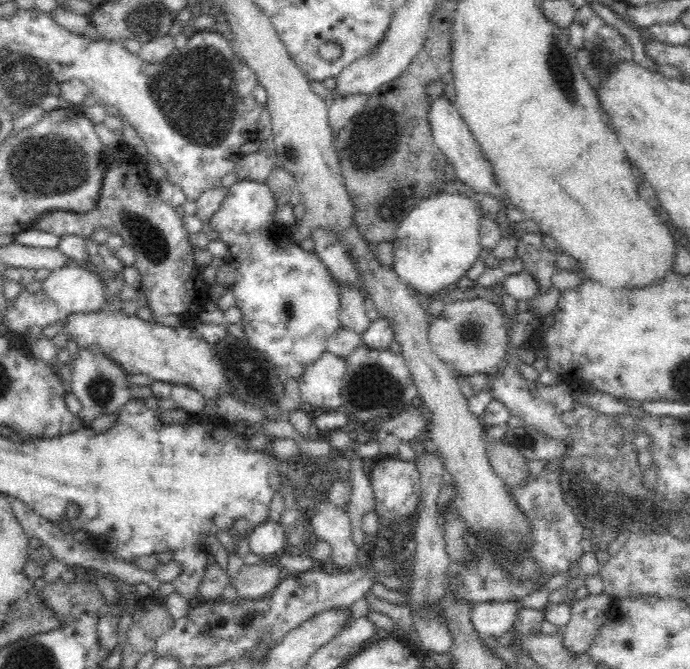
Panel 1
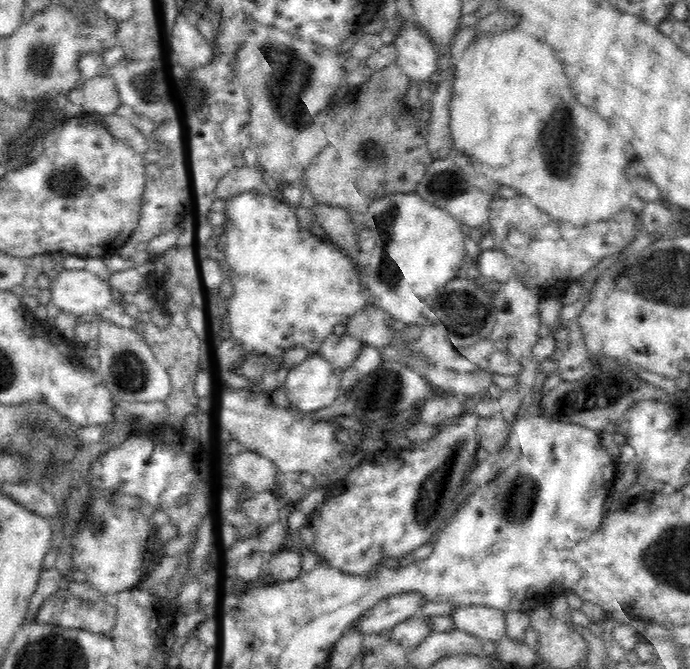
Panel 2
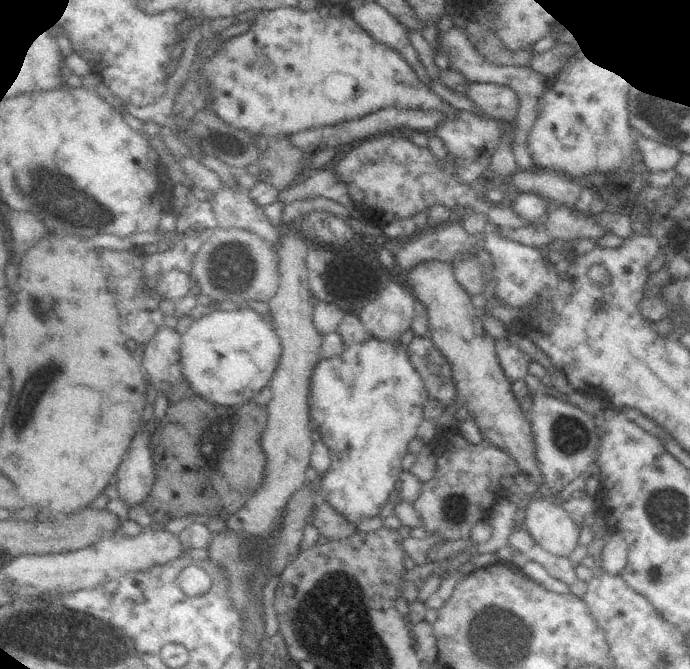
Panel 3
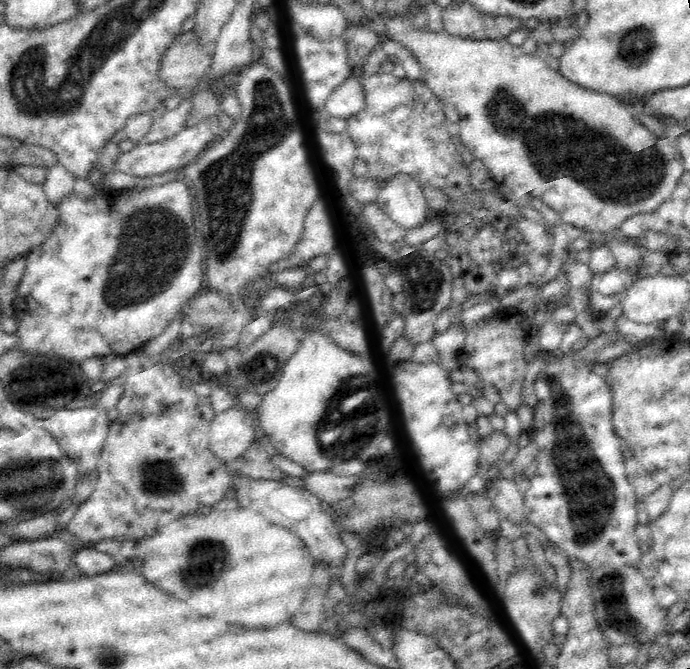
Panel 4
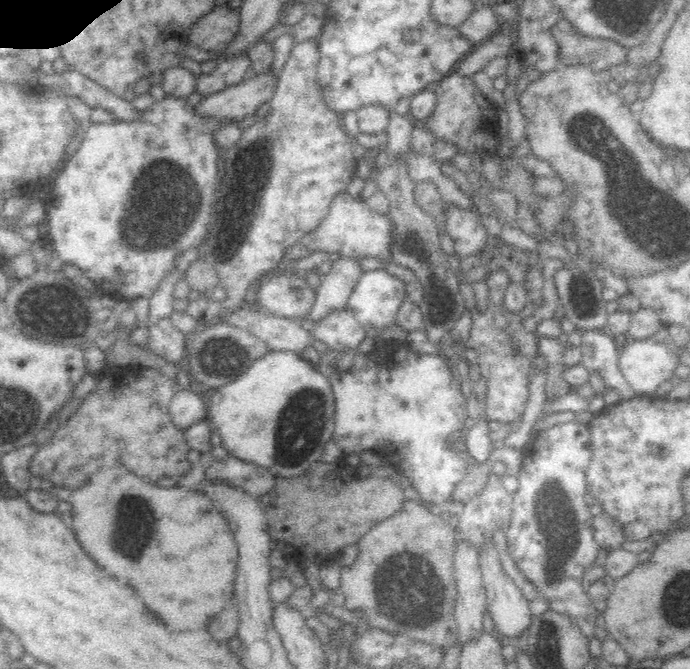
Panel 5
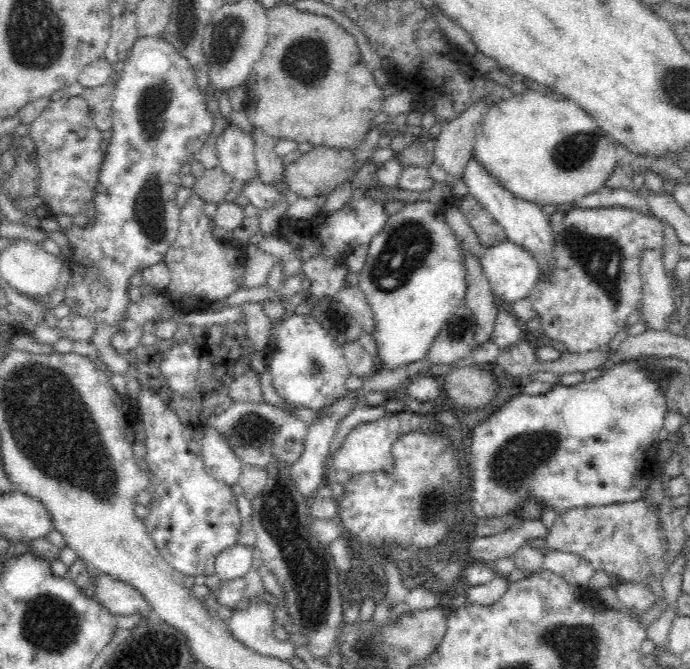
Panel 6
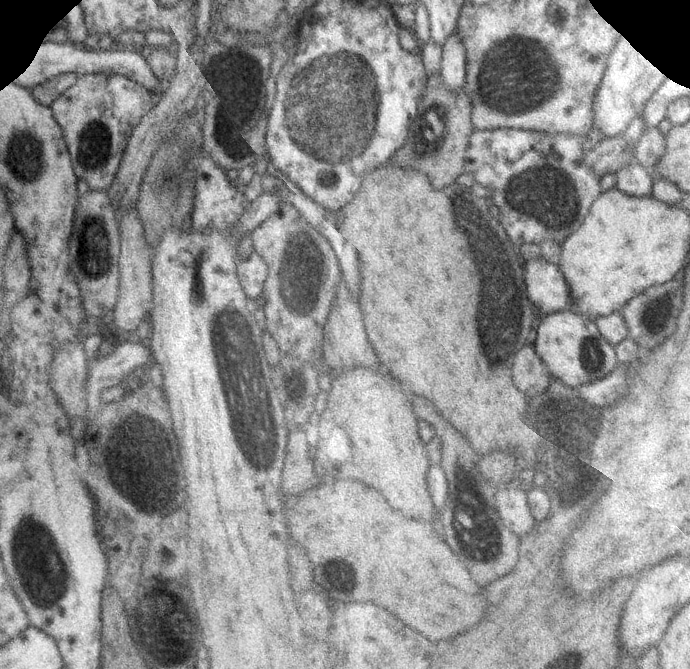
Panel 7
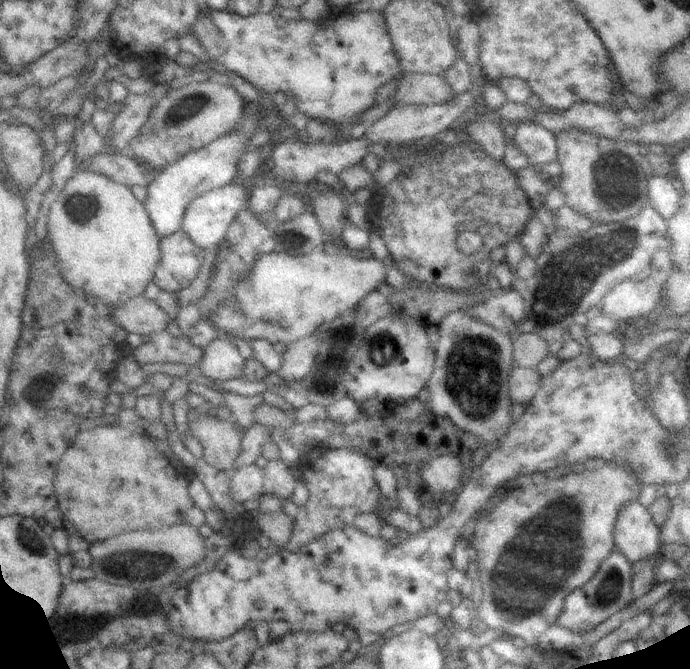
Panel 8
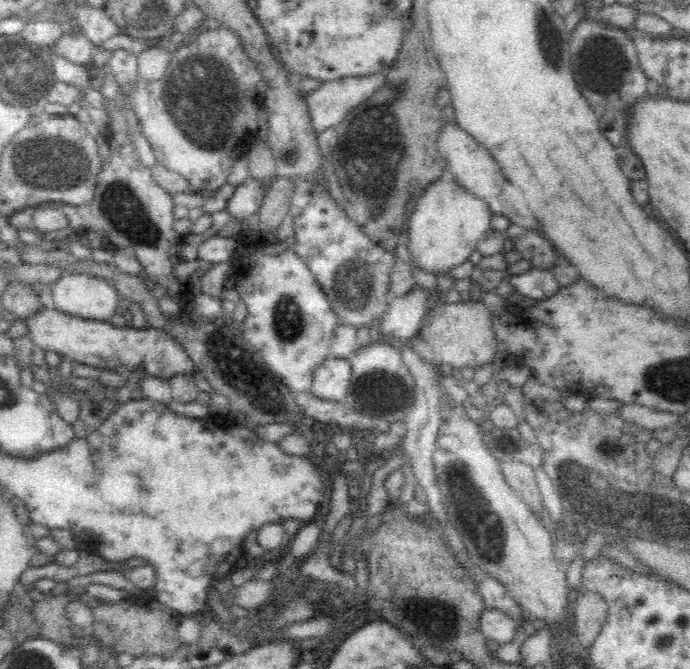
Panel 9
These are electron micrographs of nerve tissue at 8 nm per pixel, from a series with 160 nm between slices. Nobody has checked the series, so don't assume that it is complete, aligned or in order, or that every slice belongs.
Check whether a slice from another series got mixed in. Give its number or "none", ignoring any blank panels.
7

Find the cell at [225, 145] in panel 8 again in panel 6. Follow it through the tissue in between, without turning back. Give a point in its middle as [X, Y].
[525, 225]

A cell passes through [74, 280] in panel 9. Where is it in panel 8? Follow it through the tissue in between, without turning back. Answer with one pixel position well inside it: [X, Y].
[411, 660]

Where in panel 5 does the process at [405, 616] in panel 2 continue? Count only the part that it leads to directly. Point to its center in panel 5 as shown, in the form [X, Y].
[241, 101]

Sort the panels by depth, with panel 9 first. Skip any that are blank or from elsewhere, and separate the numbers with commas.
9, 1, 3, 2, 5, 4, 6, 8

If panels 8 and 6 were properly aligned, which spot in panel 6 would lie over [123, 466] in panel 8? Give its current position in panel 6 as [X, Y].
[320, 78]

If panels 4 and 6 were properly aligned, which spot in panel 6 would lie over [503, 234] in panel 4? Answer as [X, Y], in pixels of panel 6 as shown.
[162, 382]

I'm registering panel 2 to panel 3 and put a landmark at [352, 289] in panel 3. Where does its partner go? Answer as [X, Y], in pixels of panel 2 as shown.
[363, 388]

